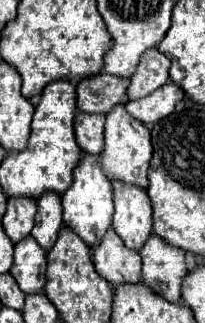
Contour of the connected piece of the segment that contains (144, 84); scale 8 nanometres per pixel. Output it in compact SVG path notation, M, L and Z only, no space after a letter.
M148 49L142 57L140 63L134 71L134 75L130 77L130 85L128 85L128 99L140 99L146 97L150 91L158 89L162 83L168 81L168 69L170 69L170 61L156 49Z

